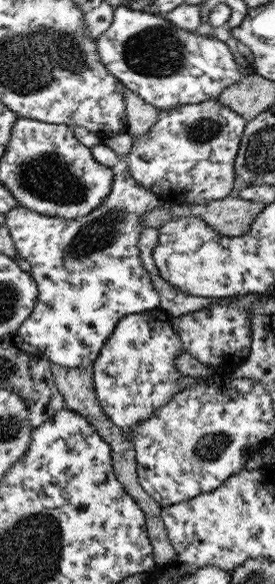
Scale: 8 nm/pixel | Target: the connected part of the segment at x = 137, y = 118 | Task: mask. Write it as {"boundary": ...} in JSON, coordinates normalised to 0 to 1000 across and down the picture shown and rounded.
{"boundary":[[[458,152],[447,175],[458,192],[462,223],[484,235],[531,229],[567,212],[585,188],[516,168],[505,168],[480,154]]]}

